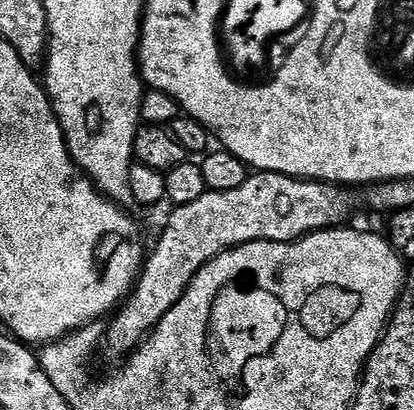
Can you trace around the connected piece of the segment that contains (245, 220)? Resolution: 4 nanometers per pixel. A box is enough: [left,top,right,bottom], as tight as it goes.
[99,173,356,364]

